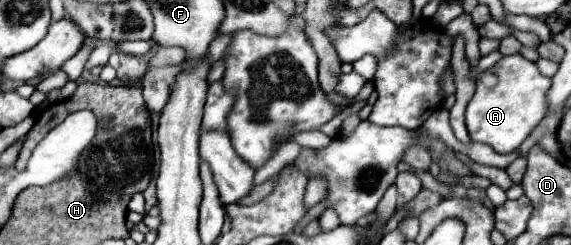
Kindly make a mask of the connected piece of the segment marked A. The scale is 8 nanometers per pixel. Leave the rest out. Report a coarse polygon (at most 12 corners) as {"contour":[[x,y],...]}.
{"contour":[[502,56],[476,80],[470,140],[514,152],[542,122],[534,62]]}

